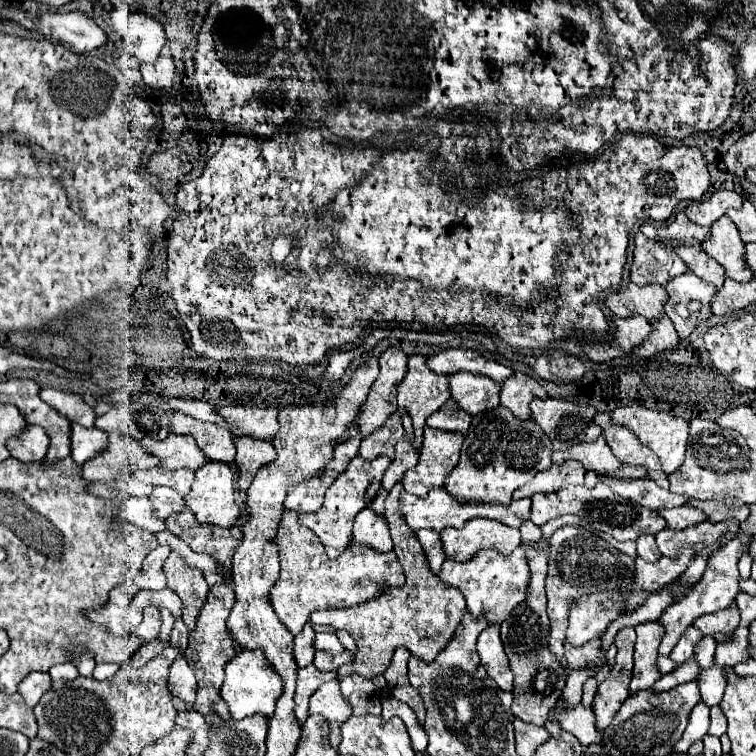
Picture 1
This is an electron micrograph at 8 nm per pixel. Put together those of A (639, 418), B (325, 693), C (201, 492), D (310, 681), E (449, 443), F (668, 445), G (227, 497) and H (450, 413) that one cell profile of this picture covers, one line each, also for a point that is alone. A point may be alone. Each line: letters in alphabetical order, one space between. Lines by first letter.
A F
B
C G
D
E
H

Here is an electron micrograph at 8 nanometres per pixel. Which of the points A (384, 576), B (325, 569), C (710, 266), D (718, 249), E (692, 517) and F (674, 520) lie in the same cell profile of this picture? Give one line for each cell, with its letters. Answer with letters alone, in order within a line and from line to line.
A B
C
D
E F

